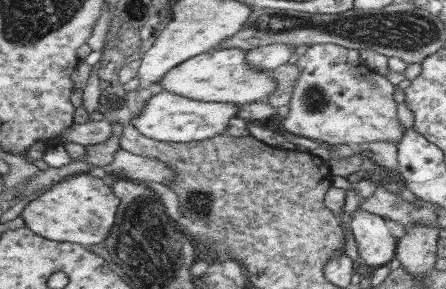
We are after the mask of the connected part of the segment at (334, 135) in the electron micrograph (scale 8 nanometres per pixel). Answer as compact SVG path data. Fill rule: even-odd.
M314 44L309 45L301 49L301 56L298 61L296 61L296 66L298 70L302 72L302 75L296 79L296 85L294 85L294 91L292 91L292 97L290 97L289 104L282 110L281 117L282 120L280 123L282 127L288 132L293 133L294 135L308 137L313 140L325 144L325 146L340 145L340 144L363 144L363 143L372 143L372 142L396 142L399 143L404 135L404 128L402 124L398 122L398 113L397 113L397 103L394 102L394 91L395 86L388 81L385 77L381 77L378 73L370 70L367 65L360 59L360 54L357 50L349 49L341 45L336 44Z

